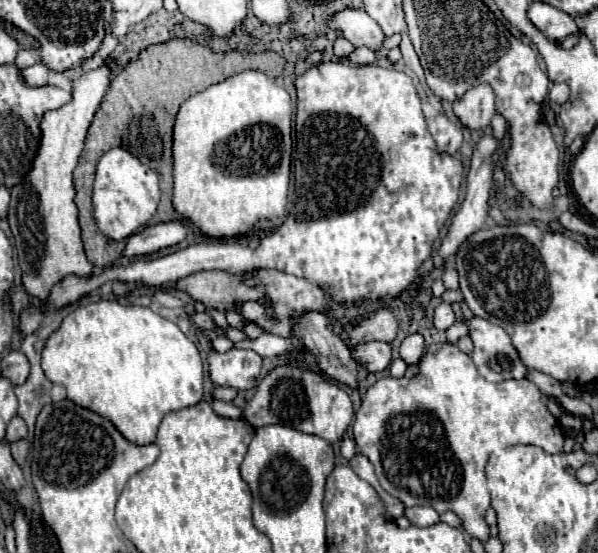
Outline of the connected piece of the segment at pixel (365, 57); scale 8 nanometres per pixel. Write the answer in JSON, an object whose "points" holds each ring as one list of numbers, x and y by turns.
{"points":[[360,47,350,55,350,61,356,65,372,65,372,63,376,63,376,53,372,49]]}

